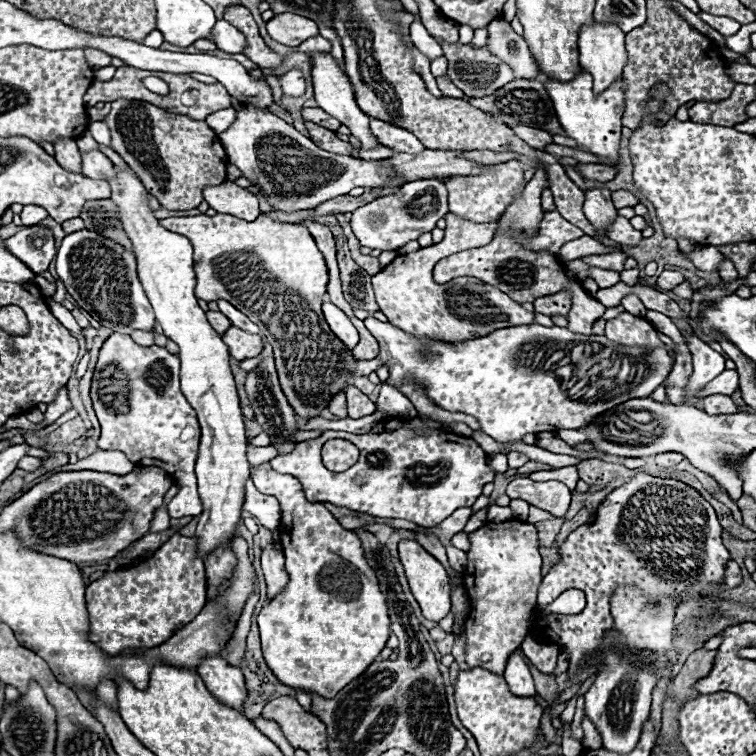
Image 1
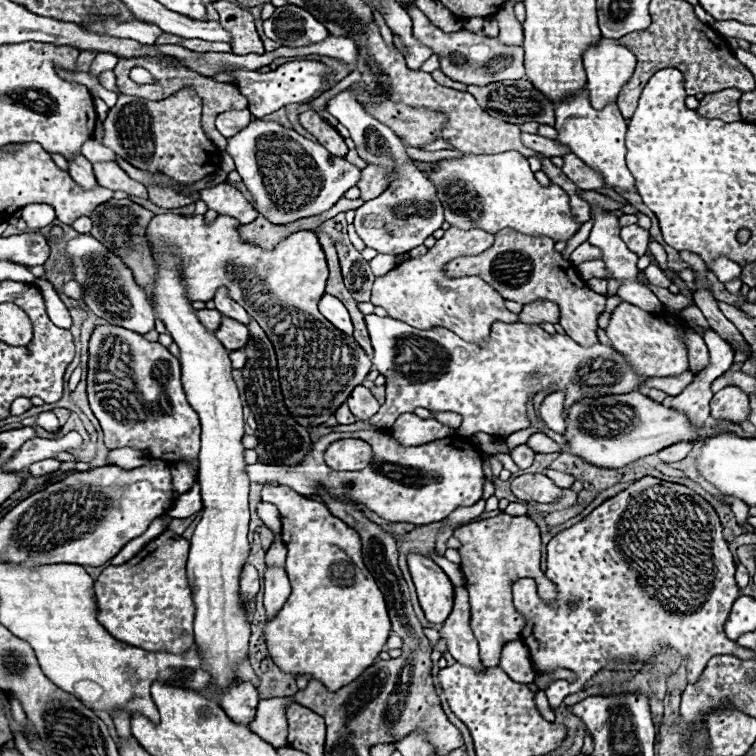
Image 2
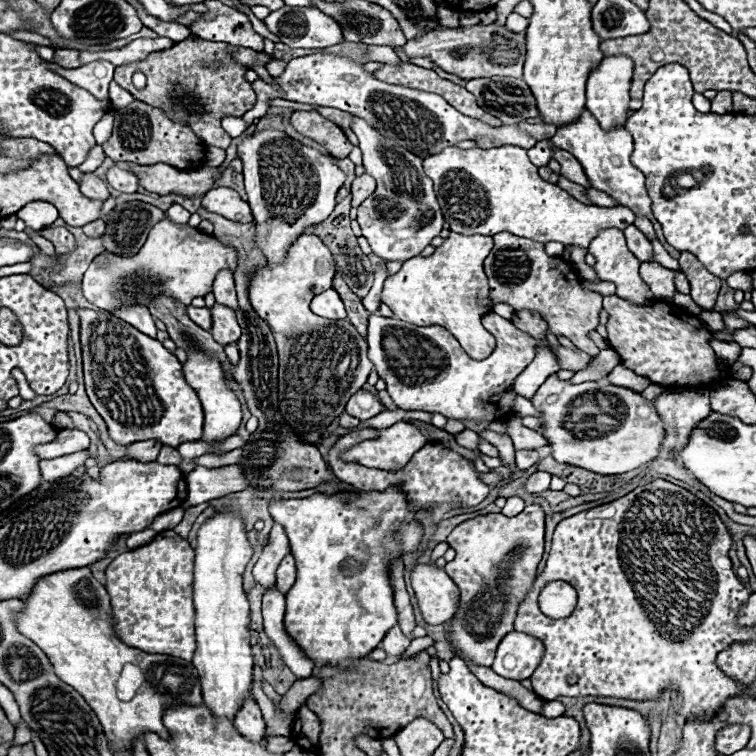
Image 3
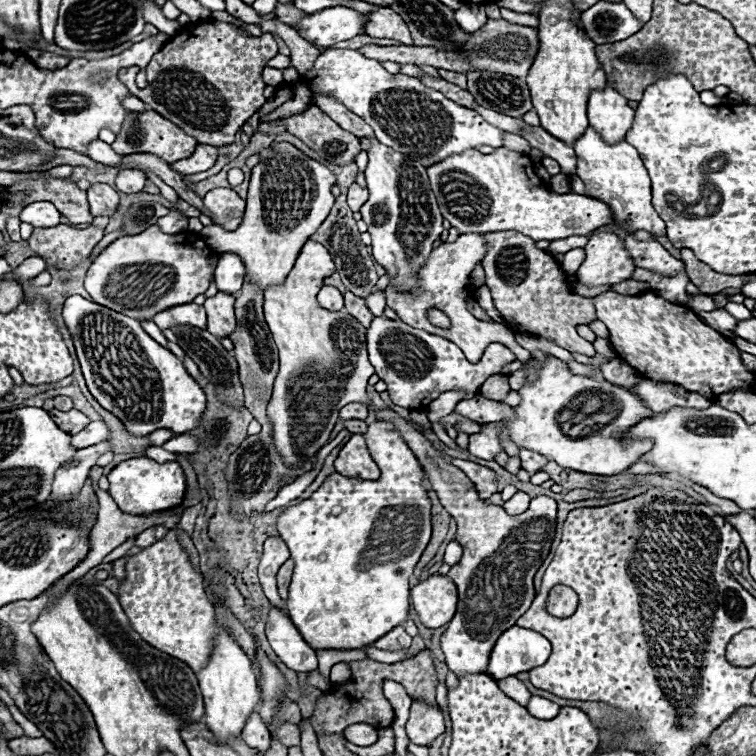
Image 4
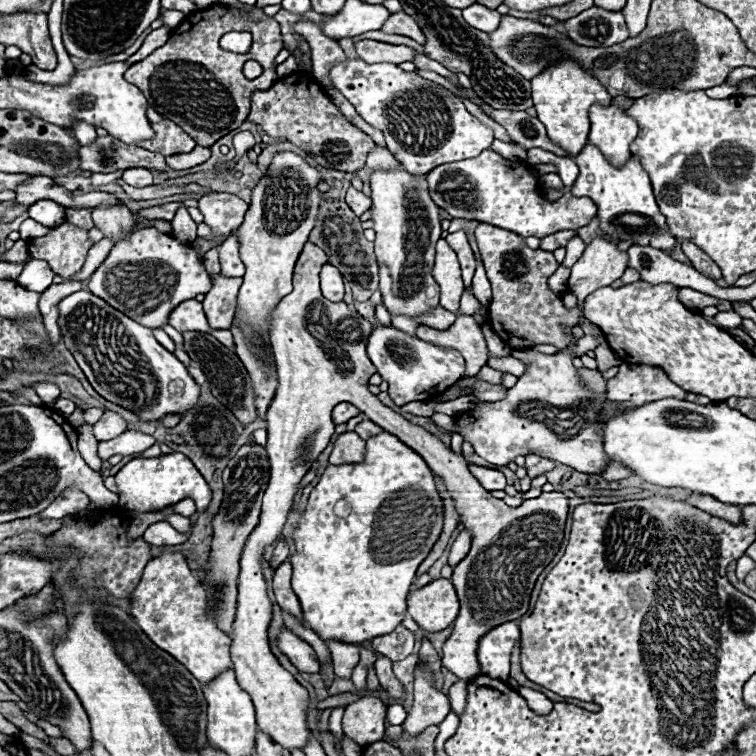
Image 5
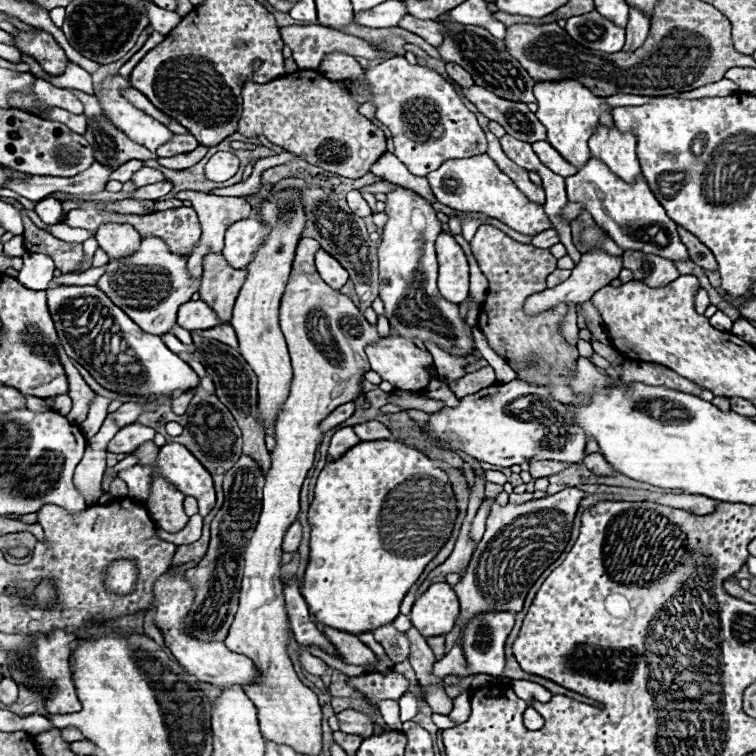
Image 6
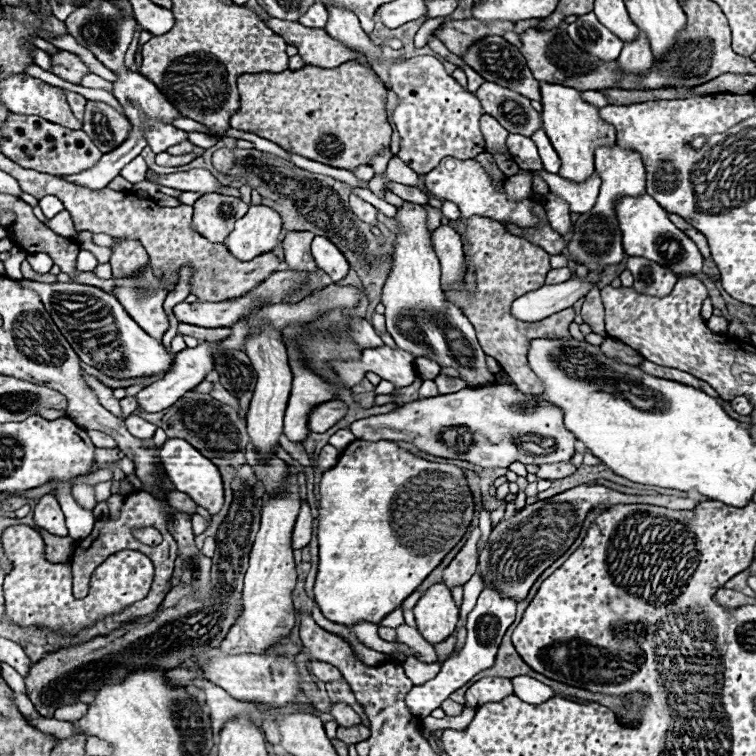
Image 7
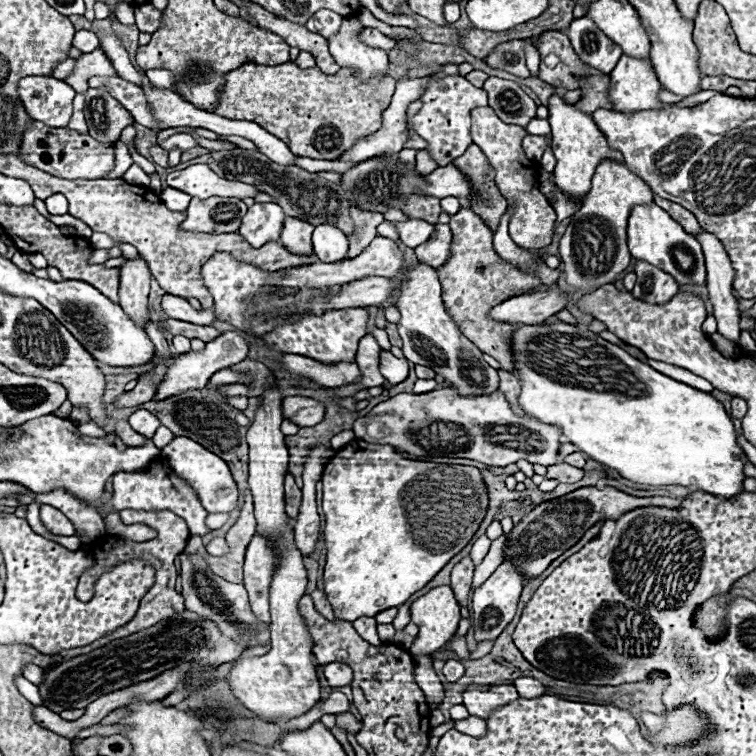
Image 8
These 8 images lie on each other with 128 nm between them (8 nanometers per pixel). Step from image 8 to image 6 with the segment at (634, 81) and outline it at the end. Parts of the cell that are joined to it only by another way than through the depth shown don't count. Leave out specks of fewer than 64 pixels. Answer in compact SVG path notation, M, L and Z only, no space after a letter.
M630 8L628 24L626 24L626 44L624 44L626 52L636 50L636 48L642 46L642 42L648 36L648 26L650 26L650 20L646 18L646 14L642 14L640 10Z

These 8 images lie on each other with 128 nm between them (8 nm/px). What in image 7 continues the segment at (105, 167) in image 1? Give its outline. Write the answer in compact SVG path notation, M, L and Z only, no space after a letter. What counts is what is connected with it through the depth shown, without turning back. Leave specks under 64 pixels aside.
M190 170L190 172L176 172L176 174L158 174L156 182L168 188L176 188L182 192L216 192L222 184L208 170Z

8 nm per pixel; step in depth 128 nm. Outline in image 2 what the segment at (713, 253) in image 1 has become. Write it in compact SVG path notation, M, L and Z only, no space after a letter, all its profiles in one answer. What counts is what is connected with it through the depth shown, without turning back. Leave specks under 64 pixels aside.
M720 256L720 258L714 258L712 262L706 264L710 272L716 274L716 278L720 282L728 282L732 278L740 278L740 266L736 262L732 262L730 258L726 256Z

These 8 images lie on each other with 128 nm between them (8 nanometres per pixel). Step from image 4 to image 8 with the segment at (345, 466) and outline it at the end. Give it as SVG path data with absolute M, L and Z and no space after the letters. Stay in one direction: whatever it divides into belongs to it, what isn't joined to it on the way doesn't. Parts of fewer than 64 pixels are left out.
M344 430L344 432L336 434L336 436L330 440L330 446L332 446L334 450L342 450L342 446L348 446L352 440L354 440L354 432L352 432L352 430Z

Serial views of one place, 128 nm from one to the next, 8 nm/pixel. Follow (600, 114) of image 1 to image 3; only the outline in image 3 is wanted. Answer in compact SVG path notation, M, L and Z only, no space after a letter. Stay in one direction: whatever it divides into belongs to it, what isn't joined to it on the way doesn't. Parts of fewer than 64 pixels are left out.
M584 110L578 116L578 122L572 122L572 126L560 126L554 138L538 142L534 146L534 154L532 154L532 150L528 150L530 162L538 168L546 166L548 160L552 158L552 154L554 154L554 148L566 150L580 160L592 188L610 194L614 200L618 200L618 204L628 206L636 216L652 218L650 198L648 198L646 188L644 188L644 174L638 168L634 168L632 162L630 162L632 136L624 126L618 126L614 130L602 130L598 126L598 122L594 122L594 116L588 110Z

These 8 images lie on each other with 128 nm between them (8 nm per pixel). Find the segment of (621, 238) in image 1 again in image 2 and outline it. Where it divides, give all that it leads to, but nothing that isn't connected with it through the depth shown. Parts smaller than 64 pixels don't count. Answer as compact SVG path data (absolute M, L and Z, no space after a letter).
M632 224L632 226L624 226L620 230L620 238L626 242L626 246L638 254L638 256L644 256L646 254L646 248L648 248L648 230Z

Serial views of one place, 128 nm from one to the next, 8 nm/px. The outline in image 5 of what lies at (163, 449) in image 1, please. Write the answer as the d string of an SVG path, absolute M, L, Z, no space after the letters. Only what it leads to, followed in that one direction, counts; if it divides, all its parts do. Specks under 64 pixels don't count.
M86 290L66 296L58 308L64 344L102 398L132 410L142 422L164 418L168 414L182 416L198 402L200 386L188 374L186 366L156 342L150 328L126 318Z

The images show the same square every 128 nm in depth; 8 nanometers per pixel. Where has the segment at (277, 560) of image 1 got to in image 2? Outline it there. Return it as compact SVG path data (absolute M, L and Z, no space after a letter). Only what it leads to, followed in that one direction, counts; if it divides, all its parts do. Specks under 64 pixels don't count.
M266 566L264 572L264 606L268 618L272 618L278 612L278 606L286 602L290 596L290 582L286 576L286 570L280 566Z

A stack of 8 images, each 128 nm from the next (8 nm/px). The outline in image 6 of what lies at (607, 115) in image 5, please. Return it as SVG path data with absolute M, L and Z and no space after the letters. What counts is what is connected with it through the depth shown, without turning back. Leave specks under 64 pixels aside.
M598 126L588 142L592 156L602 160L624 182L634 182L642 174L636 158L636 138L632 132L622 132L616 126Z

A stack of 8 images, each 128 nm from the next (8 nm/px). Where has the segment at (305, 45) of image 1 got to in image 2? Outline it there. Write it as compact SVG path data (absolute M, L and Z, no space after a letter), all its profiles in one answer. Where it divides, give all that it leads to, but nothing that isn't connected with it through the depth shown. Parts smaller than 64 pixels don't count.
M328 36L326 40L322 40L318 44L308 44L308 46L300 46L300 48L282 46L272 52L274 58L292 58L292 56L308 56L308 54L320 54L320 56L330 56L330 58L342 58L344 62L354 62L356 48L350 38Z

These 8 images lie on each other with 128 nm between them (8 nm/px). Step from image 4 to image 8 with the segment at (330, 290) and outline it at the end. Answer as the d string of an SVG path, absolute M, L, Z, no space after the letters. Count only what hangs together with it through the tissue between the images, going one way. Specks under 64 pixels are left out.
M332 224L316 226L312 244L314 244L314 254L322 262L342 262L342 258L348 258L348 240Z

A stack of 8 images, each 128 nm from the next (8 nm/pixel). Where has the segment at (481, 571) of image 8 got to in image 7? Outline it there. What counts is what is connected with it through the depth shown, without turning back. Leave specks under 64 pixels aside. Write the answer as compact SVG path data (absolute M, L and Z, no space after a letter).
M474 574L470 578L470 582L464 584L464 600L462 600L462 608L460 608L460 626L466 624L466 616L476 606L476 600L478 600L478 594L482 592L482 588L484 588L484 584L482 584L480 574Z

